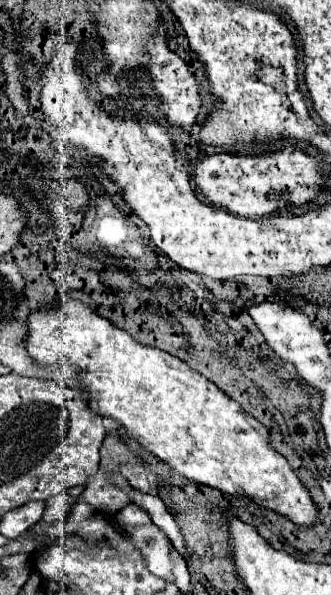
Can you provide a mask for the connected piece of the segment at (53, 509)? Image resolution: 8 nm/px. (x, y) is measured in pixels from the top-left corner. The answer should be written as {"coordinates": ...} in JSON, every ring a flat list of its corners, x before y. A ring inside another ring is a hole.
{"coordinates":[[59,493,57,497,47,499,47,501,45,501,45,513,43,513,41,521,45,521,47,525,59,521,59,519,63,517,63,513,69,509,69,507,67,507,67,505,69,505,69,499,71,499,71,497,67,497,67,493]]}

